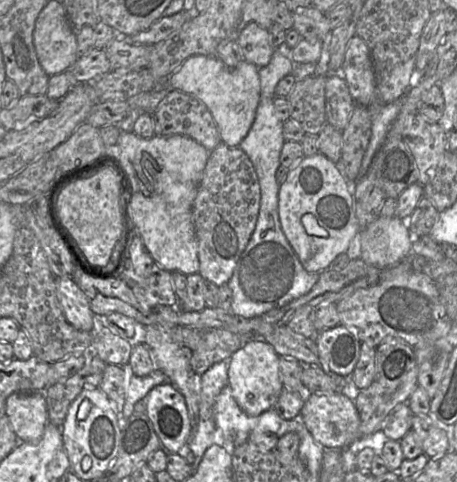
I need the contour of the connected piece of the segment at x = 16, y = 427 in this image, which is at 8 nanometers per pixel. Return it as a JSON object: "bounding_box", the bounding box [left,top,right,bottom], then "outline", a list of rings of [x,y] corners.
{"bounding_box":[6,392,48,443],"outline":[[[44,392],[12,393],[6,398],[6,416],[20,442],[38,443],[48,423]]]}

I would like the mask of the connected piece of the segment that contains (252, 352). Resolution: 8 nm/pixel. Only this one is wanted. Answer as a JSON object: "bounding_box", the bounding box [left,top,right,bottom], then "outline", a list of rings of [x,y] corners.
{"bounding_box":[228,339,284,416],"outline":[[[252,339],[237,350],[228,361],[228,386],[239,407],[250,416],[272,409],[284,389],[279,371],[280,357],[263,339]]]}

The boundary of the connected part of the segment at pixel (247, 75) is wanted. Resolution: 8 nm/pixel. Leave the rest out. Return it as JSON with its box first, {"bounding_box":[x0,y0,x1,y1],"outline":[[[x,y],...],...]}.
{"bounding_box":[168,55,260,147],"outline":[[[195,55],[168,78],[168,85],[199,99],[211,112],[222,142],[229,147],[239,147],[253,125],[260,101],[257,66],[243,60],[236,67],[228,67],[216,56]]]}

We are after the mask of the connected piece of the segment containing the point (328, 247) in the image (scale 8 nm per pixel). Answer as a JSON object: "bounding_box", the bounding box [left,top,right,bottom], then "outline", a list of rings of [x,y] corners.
{"bounding_box":[278,152,360,273],"outline":[[[320,152],[302,157],[289,168],[286,180],[279,189],[278,214],[284,235],[309,273],[329,269],[336,257],[347,252],[351,241],[360,232],[352,185],[344,178],[337,165]]]}

